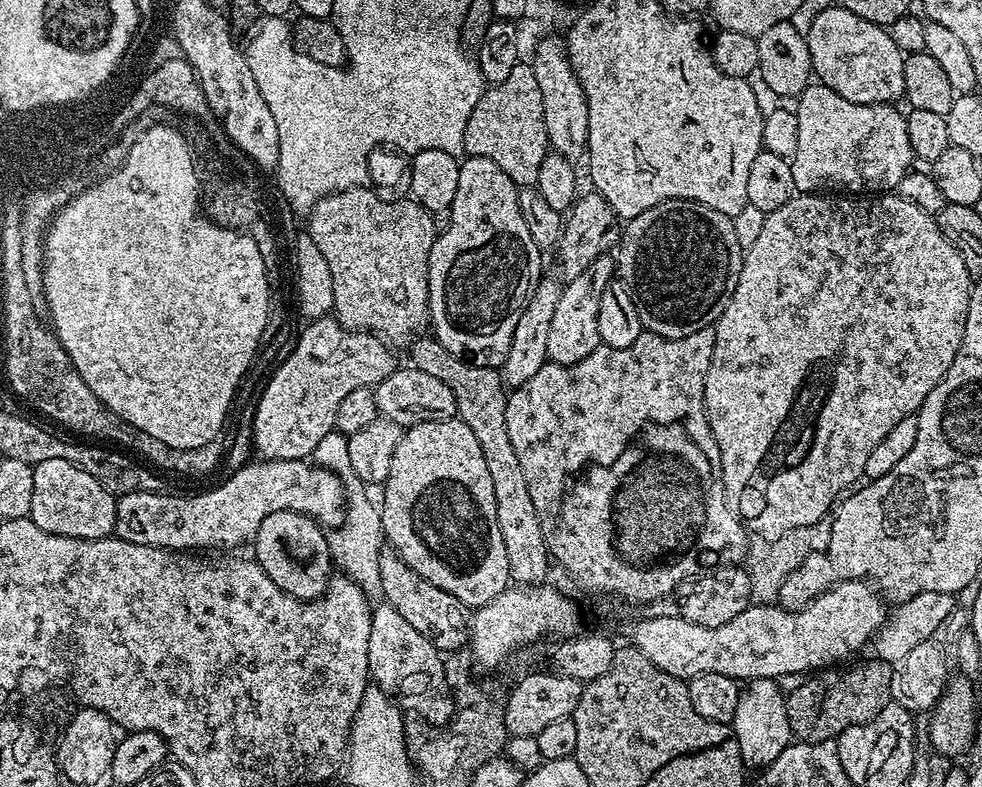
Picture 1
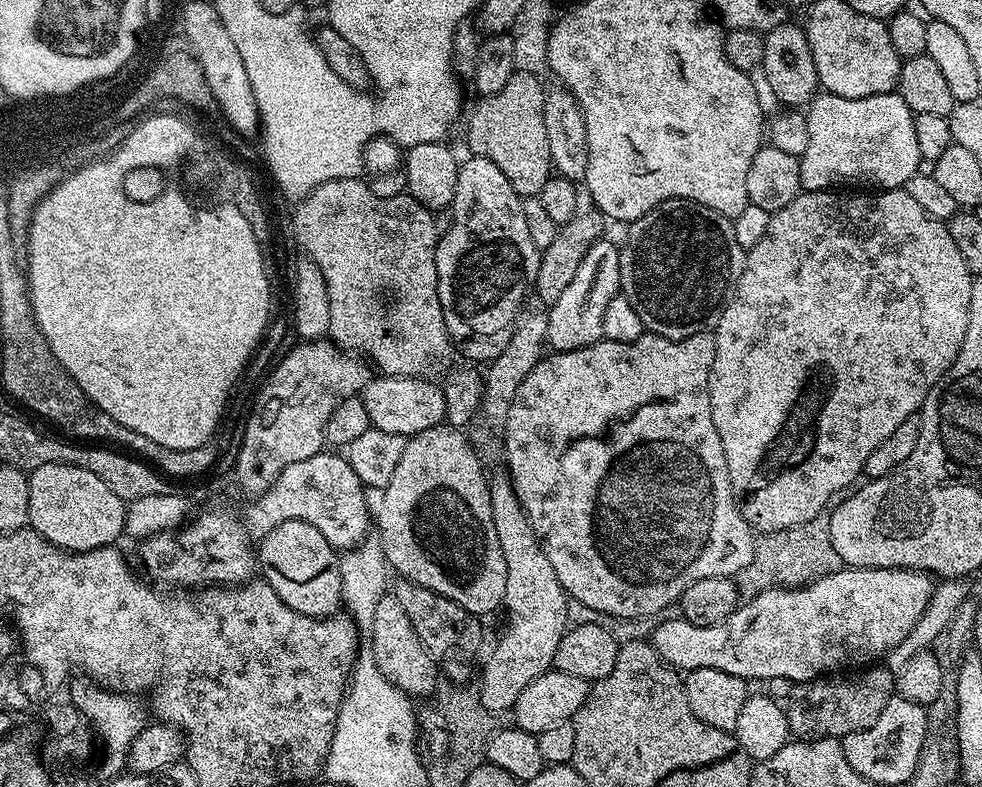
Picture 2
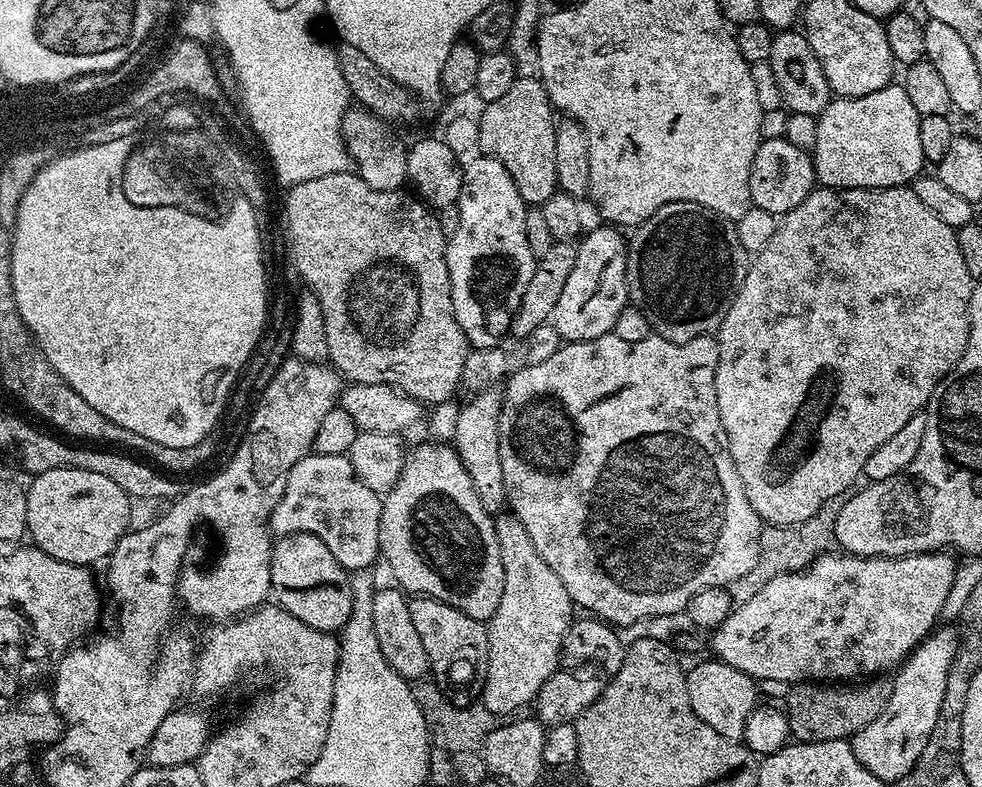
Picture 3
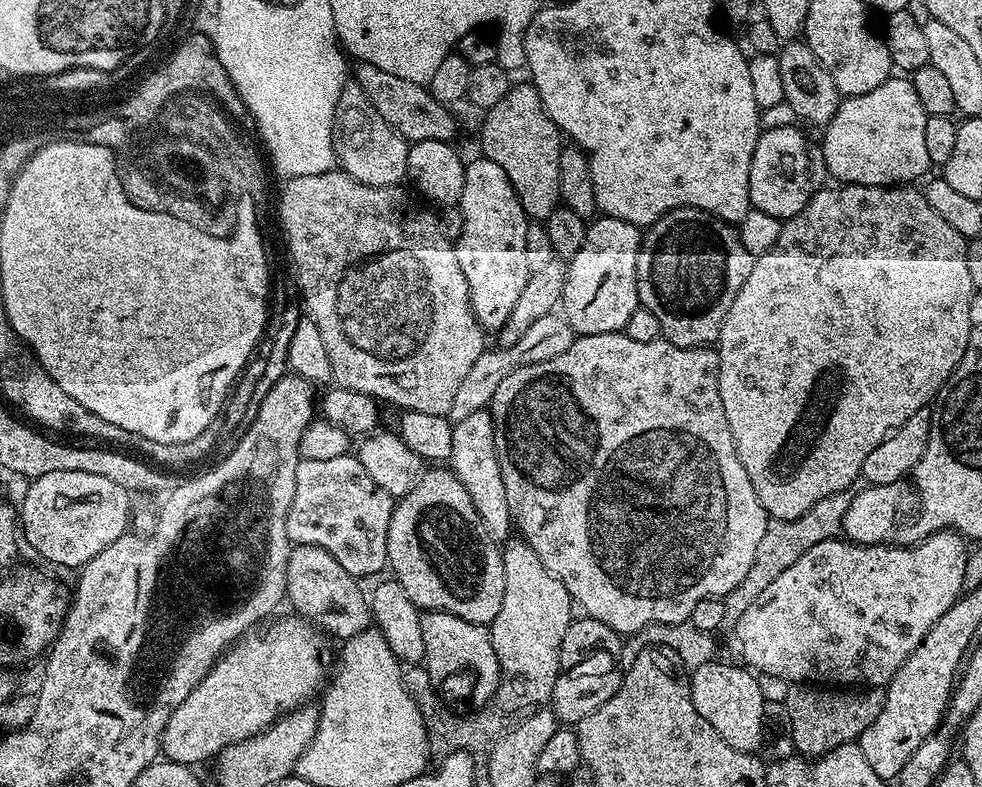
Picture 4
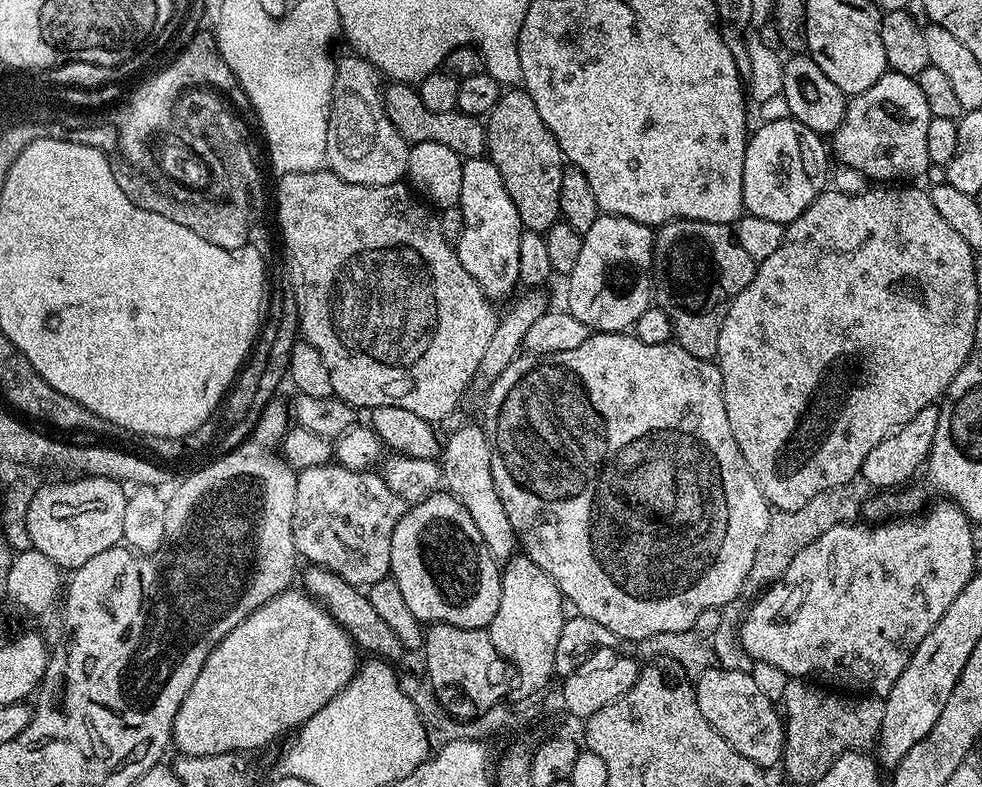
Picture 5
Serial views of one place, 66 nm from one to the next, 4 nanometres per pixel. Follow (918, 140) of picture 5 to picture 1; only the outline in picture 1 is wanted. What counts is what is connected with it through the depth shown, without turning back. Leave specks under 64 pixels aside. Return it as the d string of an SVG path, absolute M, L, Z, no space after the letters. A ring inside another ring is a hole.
M819 82L809 83L808 87L800 93L794 104L794 111L798 120L798 146L797 152L790 159L792 173L794 174L794 186L800 194L888 194L899 189L902 178L914 164L910 137L906 135L905 113L899 112L892 104L859 104L858 102L846 102L842 94L834 94L825 84Z

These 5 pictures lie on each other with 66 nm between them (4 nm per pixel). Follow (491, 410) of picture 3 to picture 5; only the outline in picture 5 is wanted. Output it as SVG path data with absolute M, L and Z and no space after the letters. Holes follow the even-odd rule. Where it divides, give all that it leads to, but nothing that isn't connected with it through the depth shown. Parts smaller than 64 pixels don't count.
M467 422L460 430L446 436L442 444L443 483L447 491L474 518L474 526L482 534L482 542L486 542L486 550L490 550L497 562L507 562L517 555L518 541L514 534L514 526L510 526L510 518L502 506L502 498L498 498L498 486L494 486L494 470L490 470L490 446L488 436L479 423Z

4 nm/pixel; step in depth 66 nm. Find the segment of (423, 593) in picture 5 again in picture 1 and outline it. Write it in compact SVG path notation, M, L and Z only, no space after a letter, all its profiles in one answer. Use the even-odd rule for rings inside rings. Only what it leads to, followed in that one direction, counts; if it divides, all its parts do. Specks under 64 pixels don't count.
M459 418L450 420L423 420L422 423L416 424L413 428L407 429L403 438L398 442L398 450L394 450L394 462L390 466L390 474L385 478L382 485L384 491L384 504L380 508L380 521L384 527L385 541L395 550L402 562L406 562L406 566L410 566L410 570L418 570L418 574L422 574L422 578L426 578L426 582L434 582L434 586L438 586L438 590L446 590L446 594L454 594L454 598L458 598L458 602L462 602L465 608L475 610L486 606L490 602L494 602L494 598L498 598L498 594L502 594L510 586L510 562L506 562L506 545L502 543L502 530L498 530L498 510L494 506L494 482L490 478L490 470L486 470L486 458L482 454L482 446L478 442L478 438L474 438L474 430L470 430L470 426L466 426L466 422L462 422Z

